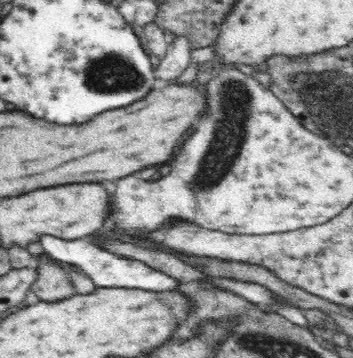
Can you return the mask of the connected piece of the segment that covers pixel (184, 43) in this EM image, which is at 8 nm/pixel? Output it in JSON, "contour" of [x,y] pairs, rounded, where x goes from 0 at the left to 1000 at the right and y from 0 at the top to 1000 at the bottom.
{"contour":[[[499,101],[479,120],[473,148],[456,162],[456,173],[445,193],[436,193],[436,207],[453,221],[496,221],[516,209],[538,176],[544,176],[544,117],[533,115],[533,103]]]}

